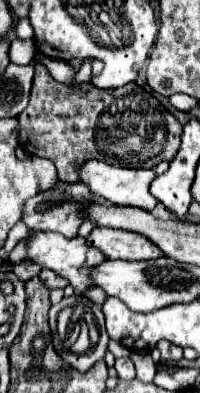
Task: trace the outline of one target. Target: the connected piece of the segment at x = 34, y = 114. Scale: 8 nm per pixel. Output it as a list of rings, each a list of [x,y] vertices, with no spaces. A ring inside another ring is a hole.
[[[39,63],[35,65],[29,105],[17,119],[19,145],[35,157],[51,159],[65,183],[79,183],[77,169],[89,159],[117,167],[153,169],[157,163],[175,157],[183,131],[181,123],[135,83],[117,89],[97,89],[89,83],[69,87],[51,79]]]

